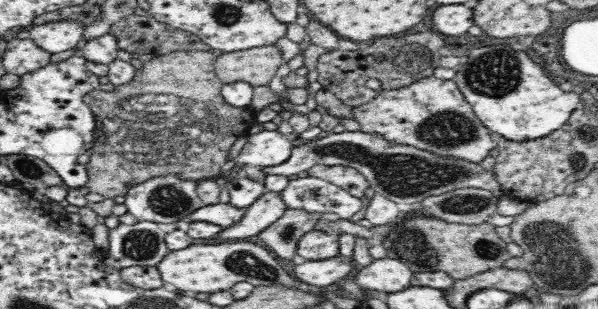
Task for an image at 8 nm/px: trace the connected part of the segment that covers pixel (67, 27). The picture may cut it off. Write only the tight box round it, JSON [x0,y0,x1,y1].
[28,19,85,54]

